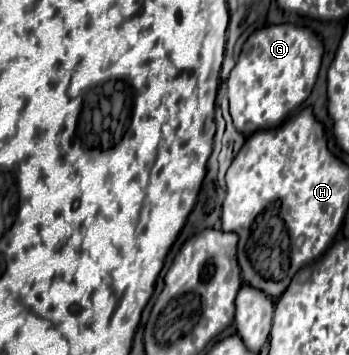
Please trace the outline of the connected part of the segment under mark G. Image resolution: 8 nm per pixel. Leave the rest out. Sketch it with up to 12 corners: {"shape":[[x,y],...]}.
{"shape":[[252,32],[226,82],[236,130],[280,126],[312,92],[322,38]]}

